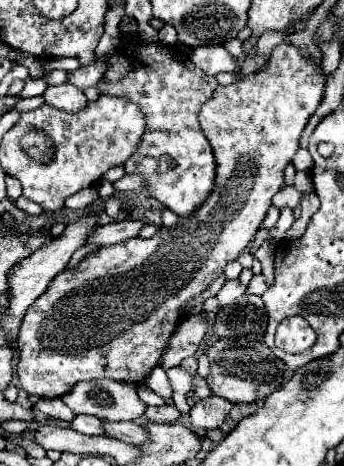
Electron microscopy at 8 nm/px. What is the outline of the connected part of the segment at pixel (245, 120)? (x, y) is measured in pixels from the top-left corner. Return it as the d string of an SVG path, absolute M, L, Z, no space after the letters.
M280 44L274 48L264 72L248 74L236 84L214 90L212 98L200 110L200 126L216 158L216 184L212 194L192 216L180 216L174 228L162 226L158 234L148 240L130 238L122 244L104 246L88 254L74 268L66 268L52 278L46 292L26 310L26 320L22 320L18 334L18 378L28 394L60 398L70 392L76 382L92 378L112 378L132 384L144 382L158 366L184 304L202 294L226 264L246 250L258 232L272 204L272 196L284 184L282 172L300 148L300 134L322 100L324 80L326 76L320 74L318 64L306 62L296 46Z

